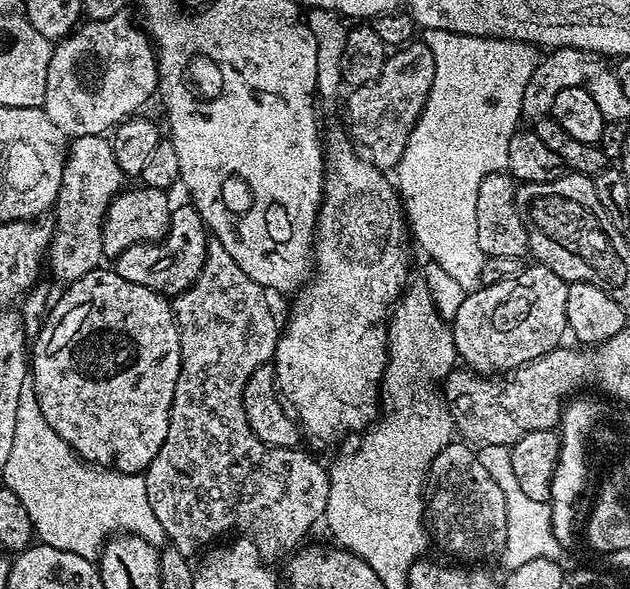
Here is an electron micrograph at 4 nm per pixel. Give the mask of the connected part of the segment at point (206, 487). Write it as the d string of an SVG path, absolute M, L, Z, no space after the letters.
M211 238L207 242L205 266L201 270L201 274L197 274L193 286L186 288L173 300L175 321L179 327L179 341L181 342L181 370L177 378L177 390L173 394L169 434L165 434L165 442L161 446L161 450L157 450L157 458L153 458L153 462L149 462L145 473L145 486L149 494L149 506L153 506L153 514L157 514L157 522L161 522L170 547L181 550L181 554L188 558L194 557L193 554L198 548L206 549L232 534L250 534L255 543L259 545L262 555L267 558L270 558L274 552L288 551L287 553L290 553L296 547L294 544L315 523L319 524L326 514L326 502L329 500L330 490L328 469L324 466L322 468L309 453L303 452L304 450L299 448L270 448L265 442L261 442L261 438L257 438L257 434L253 432L245 418L245 386L256 366L272 363L275 347L281 335L280 325L278 323L275 325L275 316L271 313L271 304L267 301L267 296L268 293L265 289L257 282L253 282L253 278L249 278L249 274L245 274L245 270L241 270L241 266L237 266L237 262L233 262L229 250L225 250L225 246L221 246L219 240Z

